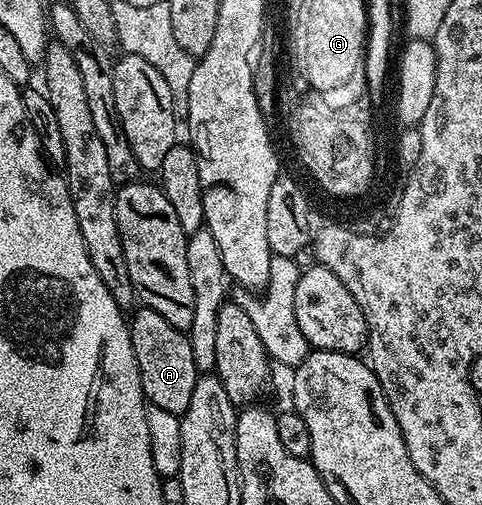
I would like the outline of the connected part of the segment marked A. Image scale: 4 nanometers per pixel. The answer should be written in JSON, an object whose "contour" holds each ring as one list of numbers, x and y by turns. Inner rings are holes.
{"contour":[[140,306,135,313,136,315,130,316,129,319,131,348,137,357,137,369,141,377,144,400,152,407,165,409,167,412,181,417,185,413,185,409,189,409,189,401,193,397,193,385,198,381,201,374,193,361,191,340,184,332,178,331,173,325,169,325,169,321,165,321,165,317,161,317,161,313,157,313,153,309]]}

